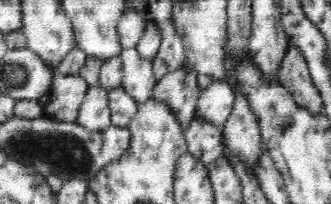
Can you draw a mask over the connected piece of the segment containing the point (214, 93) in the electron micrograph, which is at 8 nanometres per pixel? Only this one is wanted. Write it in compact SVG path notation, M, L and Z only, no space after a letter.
M225 79L211 84L200 93L196 117L222 128L233 110L235 92Z

